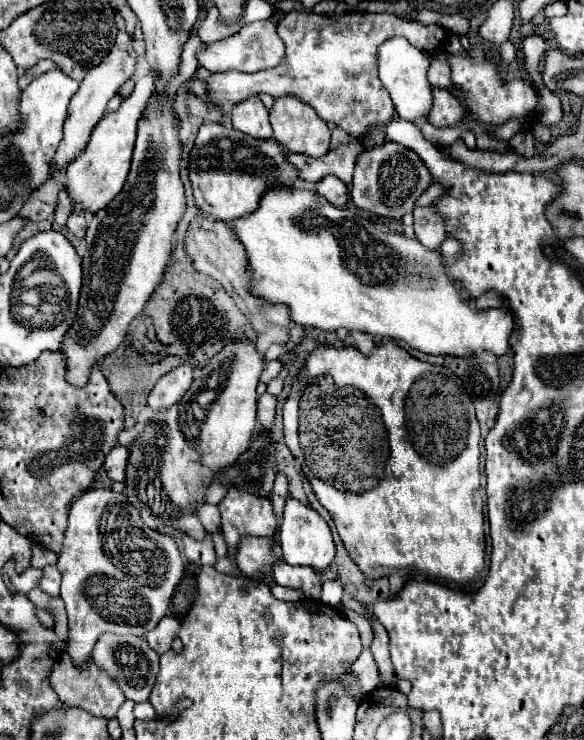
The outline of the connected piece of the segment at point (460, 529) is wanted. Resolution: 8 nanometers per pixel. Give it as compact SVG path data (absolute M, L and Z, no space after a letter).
M384 341L376 345L370 357L364 357L356 347L336 349L332 345L320 345L308 355L302 371L294 377L292 391L284 403L284 441L286 447L292 451L292 455L296 457L296 461L300 463L304 475L308 477L314 495L318 497L322 507L332 515L348 555L368 579L376 580L386 576L386 569L398 569L398 571L414 569L448 583L466 585L480 575L484 567L484 503L480 497L480 445L478 445L480 425L468 391L462 387L462 381L448 367L414 359L406 353L406 349L402 349L394 341Z

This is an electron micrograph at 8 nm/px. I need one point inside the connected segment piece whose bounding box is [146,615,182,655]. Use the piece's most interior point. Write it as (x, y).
(160, 639)

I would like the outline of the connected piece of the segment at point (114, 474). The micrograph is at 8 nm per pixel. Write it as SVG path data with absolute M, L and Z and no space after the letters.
M114 447L104 461L106 475L112 481L124 481L124 469L126 469L126 459L128 459L128 447Z

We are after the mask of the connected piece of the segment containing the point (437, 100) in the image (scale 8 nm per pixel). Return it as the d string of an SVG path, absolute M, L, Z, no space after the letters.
M432 89L434 103L428 113L428 121L434 127L454 127L466 115L464 105L448 89Z

